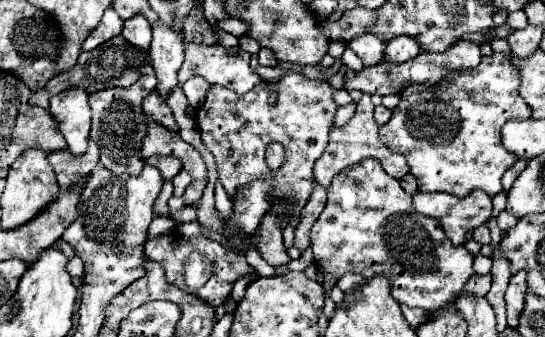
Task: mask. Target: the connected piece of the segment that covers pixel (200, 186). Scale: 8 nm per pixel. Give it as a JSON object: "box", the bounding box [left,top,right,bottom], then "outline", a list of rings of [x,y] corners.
{"box":[184,179,206,205],"outline":[[[196,179],[196,181],[192,181],[192,183],[188,185],[188,189],[184,191],[184,201],[186,201],[188,205],[192,205],[194,201],[198,201],[198,199],[202,197],[202,191],[204,191],[204,187],[206,187],[206,181],[202,181],[202,179]]]}

